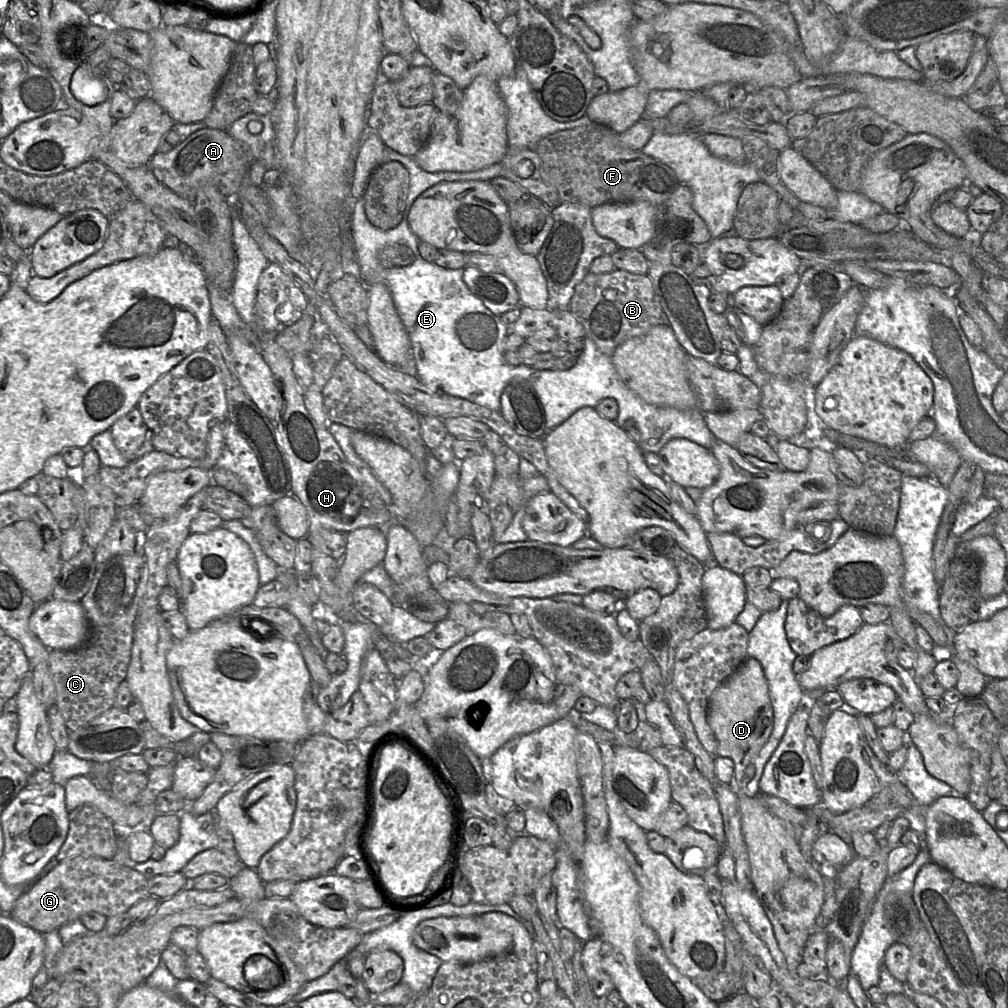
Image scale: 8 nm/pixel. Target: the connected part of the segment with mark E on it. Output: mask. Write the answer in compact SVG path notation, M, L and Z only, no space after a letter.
M388 148L386 149L386 162L390 161L403 164L409 173L410 183L406 207L401 223L395 229L382 231L368 221L364 198L356 201L350 223L351 238L359 265L359 278L366 287L383 283L390 291L396 311L410 337L417 377L429 390L465 399L494 411L500 411L501 395L509 383L507 375L517 373L517 369L523 367L522 364L511 366L504 360L504 341L509 334L509 329L499 316L490 312L482 301L471 293L463 281L463 269L444 269L435 263L425 261L420 256L419 240L411 231L408 218L414 201L434 185L441 182L490 181L494 177L501 176L502 165L497 163L472 172L427 172L417 165L414 157L401 155Z

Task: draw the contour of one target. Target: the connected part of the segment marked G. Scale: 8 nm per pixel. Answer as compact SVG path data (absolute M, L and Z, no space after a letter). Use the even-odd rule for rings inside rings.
M75 857L60 862L45 877L23 893L15 902L11 915L42 934L58 931L63 925L79 920L88 912L97 912L106 917L126 913L138 901L151 896L148 880L149 878L137 871L132 864L119 864L113 859L100 857Z

